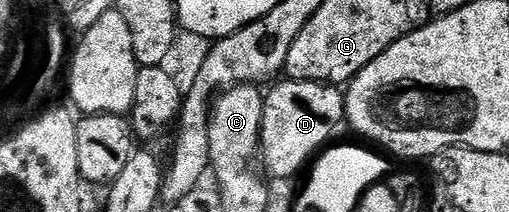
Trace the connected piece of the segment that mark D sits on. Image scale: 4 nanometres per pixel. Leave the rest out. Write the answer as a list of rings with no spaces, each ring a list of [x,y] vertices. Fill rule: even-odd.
[[[289,77],[275,82],[270,89],[262,101],[262,132],[258,138],[260,167],[262,163],[261,170],[267,176],[290,179],[331,142],[330,134],[337,129],[338,122],[341,124],[346,118],[346,96],[333,83]]]

